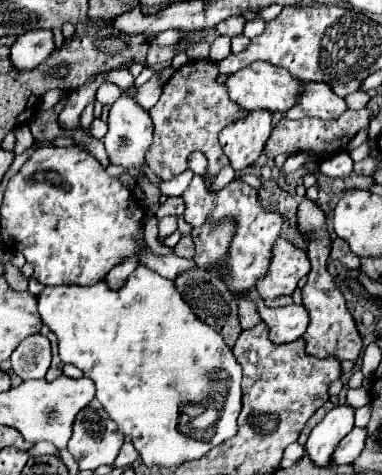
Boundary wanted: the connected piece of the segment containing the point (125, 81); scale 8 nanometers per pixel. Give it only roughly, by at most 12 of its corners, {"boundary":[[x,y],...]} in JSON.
{"boundary":[[128,68],[113,69],[105,82],[122,91],[134,83]]}

